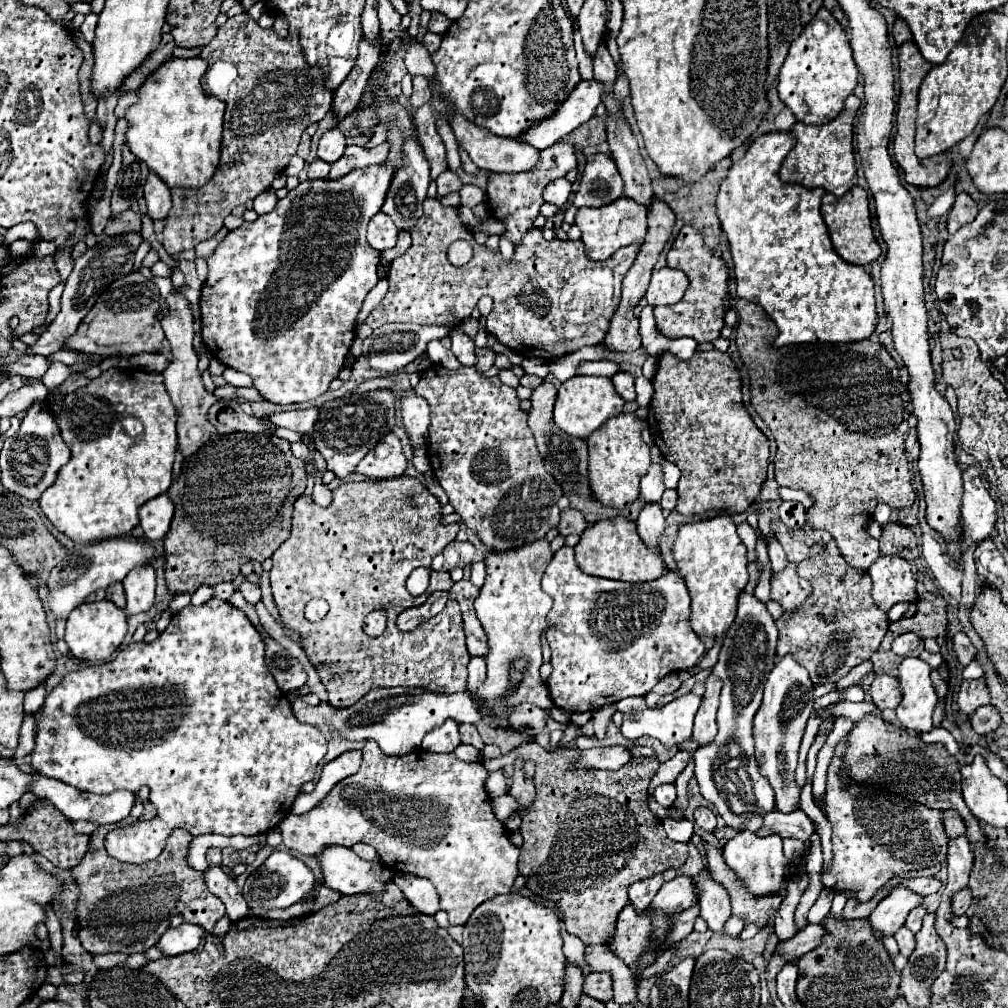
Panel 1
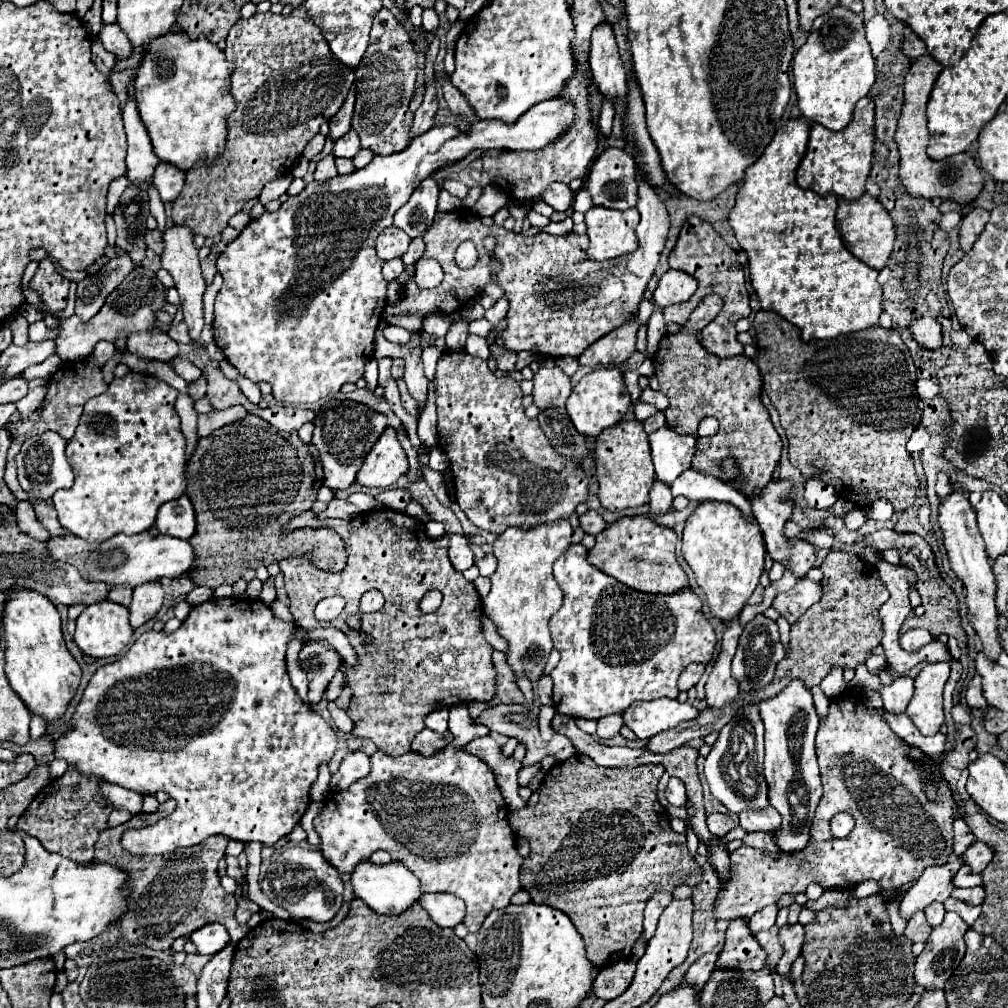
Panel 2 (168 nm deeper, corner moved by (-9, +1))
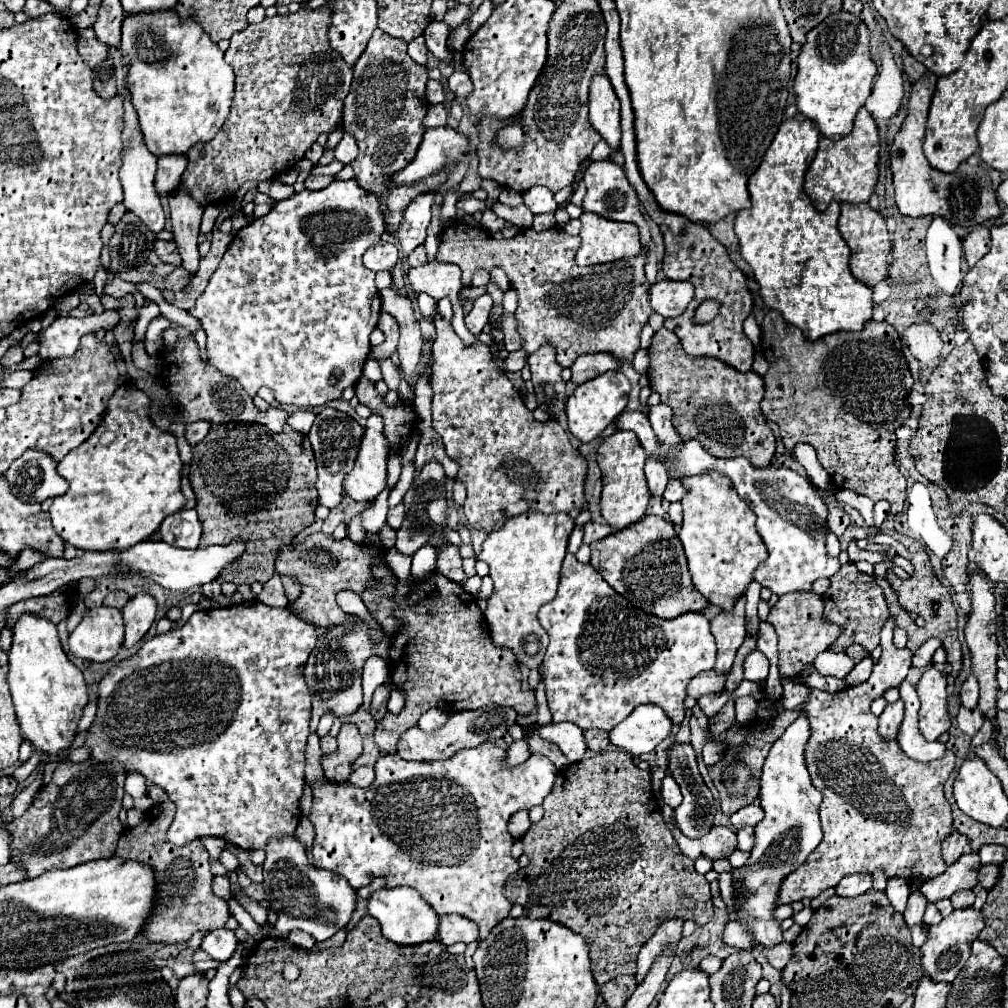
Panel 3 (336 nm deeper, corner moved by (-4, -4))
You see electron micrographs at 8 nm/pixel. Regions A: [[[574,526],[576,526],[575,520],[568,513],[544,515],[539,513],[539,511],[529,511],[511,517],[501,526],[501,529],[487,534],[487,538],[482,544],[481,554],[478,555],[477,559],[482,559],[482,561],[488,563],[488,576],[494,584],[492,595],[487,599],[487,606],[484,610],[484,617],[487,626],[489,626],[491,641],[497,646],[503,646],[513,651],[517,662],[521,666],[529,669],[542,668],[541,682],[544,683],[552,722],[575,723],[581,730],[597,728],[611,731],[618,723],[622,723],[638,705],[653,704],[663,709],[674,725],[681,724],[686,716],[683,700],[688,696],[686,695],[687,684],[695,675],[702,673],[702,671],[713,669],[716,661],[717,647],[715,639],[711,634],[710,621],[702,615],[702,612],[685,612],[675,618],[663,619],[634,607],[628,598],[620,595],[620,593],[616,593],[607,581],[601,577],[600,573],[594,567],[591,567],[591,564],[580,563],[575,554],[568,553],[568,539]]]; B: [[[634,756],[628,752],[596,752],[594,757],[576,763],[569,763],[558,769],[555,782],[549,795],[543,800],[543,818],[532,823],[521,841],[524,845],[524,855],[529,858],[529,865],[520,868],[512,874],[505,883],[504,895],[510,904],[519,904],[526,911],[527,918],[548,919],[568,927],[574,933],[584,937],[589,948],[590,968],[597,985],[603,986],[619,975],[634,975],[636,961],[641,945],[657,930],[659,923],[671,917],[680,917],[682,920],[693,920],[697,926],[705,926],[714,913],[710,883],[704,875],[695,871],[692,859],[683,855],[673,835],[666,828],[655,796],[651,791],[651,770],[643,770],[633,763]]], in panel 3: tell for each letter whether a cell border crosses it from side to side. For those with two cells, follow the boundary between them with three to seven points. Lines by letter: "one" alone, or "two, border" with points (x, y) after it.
A: two, border (567, 552), (559, 571), (556, 592), (537, 614), (538, 623), (547, 636), (541, 666)
B: one

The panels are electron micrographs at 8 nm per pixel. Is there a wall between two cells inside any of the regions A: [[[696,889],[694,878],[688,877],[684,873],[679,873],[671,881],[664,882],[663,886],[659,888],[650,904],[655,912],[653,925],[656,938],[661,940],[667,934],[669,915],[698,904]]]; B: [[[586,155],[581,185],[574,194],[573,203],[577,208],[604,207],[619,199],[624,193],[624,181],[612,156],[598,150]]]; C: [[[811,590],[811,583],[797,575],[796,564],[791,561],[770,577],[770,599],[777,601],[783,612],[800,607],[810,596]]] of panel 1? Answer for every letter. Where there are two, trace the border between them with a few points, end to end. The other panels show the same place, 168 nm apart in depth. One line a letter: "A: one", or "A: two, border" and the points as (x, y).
A: one
B: one
C: one

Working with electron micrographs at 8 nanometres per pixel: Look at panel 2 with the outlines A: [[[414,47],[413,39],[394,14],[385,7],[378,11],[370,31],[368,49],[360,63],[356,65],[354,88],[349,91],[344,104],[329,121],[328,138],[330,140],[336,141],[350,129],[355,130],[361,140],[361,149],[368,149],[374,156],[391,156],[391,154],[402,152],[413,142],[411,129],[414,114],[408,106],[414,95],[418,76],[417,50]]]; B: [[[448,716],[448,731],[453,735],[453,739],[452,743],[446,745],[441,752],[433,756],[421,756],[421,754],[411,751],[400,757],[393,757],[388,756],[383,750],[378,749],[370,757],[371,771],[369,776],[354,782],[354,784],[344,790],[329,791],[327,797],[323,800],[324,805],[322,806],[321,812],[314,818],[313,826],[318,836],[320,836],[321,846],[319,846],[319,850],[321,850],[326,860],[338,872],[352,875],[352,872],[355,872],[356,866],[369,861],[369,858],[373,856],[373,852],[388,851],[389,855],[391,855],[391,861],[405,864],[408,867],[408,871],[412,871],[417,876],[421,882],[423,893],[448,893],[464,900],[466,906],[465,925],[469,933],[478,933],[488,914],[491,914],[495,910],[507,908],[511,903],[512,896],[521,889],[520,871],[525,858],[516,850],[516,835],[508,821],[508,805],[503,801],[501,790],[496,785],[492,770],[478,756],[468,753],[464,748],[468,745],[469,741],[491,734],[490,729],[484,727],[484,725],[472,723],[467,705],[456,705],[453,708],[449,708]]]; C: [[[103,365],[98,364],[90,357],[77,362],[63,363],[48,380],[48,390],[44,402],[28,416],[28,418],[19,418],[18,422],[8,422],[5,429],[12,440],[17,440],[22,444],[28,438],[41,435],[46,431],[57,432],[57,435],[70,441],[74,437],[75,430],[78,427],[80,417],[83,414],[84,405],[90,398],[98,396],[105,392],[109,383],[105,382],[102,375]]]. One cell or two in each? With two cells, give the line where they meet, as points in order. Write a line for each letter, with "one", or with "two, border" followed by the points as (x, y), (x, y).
A: two, border (353, 89), (354, 102), (352, 104), (351, 128)
B: one
C: one

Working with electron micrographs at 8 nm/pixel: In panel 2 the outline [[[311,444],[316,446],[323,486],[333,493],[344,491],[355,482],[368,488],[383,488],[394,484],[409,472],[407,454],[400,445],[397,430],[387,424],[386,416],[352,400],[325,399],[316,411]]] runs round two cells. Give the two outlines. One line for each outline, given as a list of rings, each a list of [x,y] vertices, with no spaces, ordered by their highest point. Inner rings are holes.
[[[335,396],[325,399],[316,413],[311,444],[316,446],[319,453],[323,486],[330,488],[333,493],[344,491],[354,483],[365,456],[389,426],[387,418],[364,404],[352,400],[337,400]]]
[[[386,427],[361,464],[355,482],[368,488],[383,488],[394,484],[409,472],[407,454],[400,445],[397,430]]]

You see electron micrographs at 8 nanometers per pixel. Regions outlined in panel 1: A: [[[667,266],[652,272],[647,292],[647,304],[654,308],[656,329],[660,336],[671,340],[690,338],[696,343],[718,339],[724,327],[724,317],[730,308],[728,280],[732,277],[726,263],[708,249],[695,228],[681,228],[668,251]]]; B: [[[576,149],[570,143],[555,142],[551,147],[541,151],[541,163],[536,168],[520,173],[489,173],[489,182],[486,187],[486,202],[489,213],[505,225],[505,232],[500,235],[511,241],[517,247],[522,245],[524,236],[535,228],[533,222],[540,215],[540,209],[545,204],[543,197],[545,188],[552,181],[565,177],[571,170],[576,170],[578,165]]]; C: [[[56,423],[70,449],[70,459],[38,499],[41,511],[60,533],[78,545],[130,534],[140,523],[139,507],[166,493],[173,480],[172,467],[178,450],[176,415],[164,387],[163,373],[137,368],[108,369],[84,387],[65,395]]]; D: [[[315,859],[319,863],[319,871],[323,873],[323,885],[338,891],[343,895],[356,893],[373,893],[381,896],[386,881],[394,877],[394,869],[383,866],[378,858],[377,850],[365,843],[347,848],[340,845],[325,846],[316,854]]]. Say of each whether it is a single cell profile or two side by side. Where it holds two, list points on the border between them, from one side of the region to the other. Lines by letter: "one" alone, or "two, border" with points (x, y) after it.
A: two, border (667, 266), (678, 268), (689, 281), (677, 302), (669, 305), (658, 305), (654, 308)
B: one
C: one
D: two, border (350, 849), (365, 860), (378, 859)

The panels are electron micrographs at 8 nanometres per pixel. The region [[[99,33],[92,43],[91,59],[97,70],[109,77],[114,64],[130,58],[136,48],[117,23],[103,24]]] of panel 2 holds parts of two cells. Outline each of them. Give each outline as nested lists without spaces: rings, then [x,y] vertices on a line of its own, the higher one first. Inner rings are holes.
[[[103,24],[99,33],[95,38],[99,39],[105,50],[112,53],[117,61],[128,59],[135,52],[136,48],[132,46],[128,35],[122,31],[119,24]]]
[[[94,38],[91,47],[91,59],[94,66],[96,66],[99,72],[105,74],[106,77],[110,76],[114,64],[116,64],[117,59],[112,53],[107,52],[99,41],[99,39]]]

